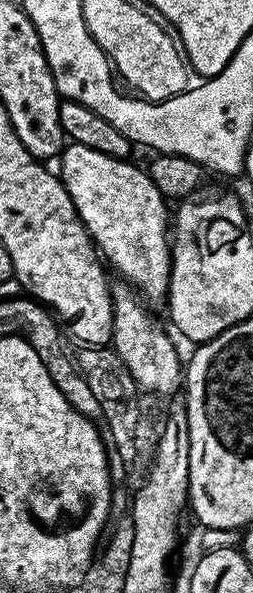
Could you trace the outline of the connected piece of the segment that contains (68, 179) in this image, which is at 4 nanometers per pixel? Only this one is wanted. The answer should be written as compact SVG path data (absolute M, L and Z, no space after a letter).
M80 143L67 145L60 155L61 162L61 180L101 257L109 265L111 262L122 273L119 275L129 282L143 299L165 299L170 289L172 265L172 242L168 237L168 231L172 226L172 214L169 209L166 211L167 199L157 190L149 173L143 167L141 170L140 167L133 166L130 160L113 158Z

